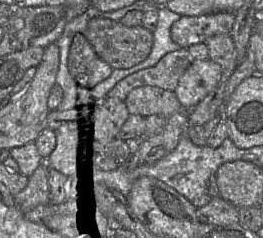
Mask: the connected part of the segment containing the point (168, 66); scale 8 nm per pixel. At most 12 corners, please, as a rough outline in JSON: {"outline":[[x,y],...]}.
{"outline":[[187,48],[118,82],[108,99],[124,102],[132,90],[156,86],[175,92],[192,62]]}

